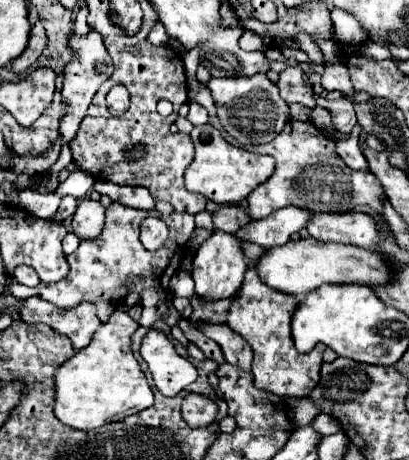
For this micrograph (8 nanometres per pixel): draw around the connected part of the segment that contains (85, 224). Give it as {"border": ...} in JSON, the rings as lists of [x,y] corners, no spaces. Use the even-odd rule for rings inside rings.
{"border":[[[85,198],[79,202],[73,214],[73,232],[77,234],[79,240],[93,240],[103,230],[103,218],[105,208],[101,206],[101,202]]]}

